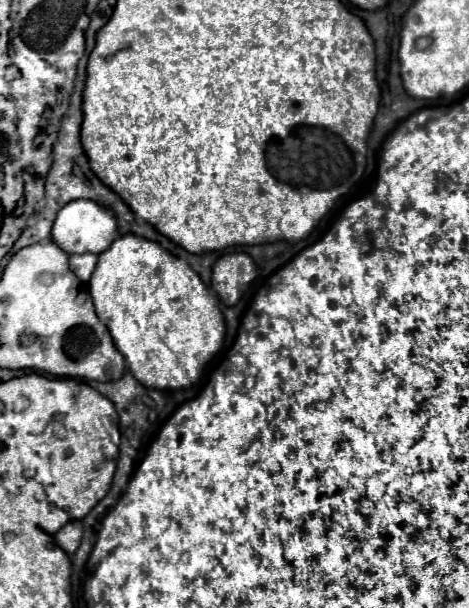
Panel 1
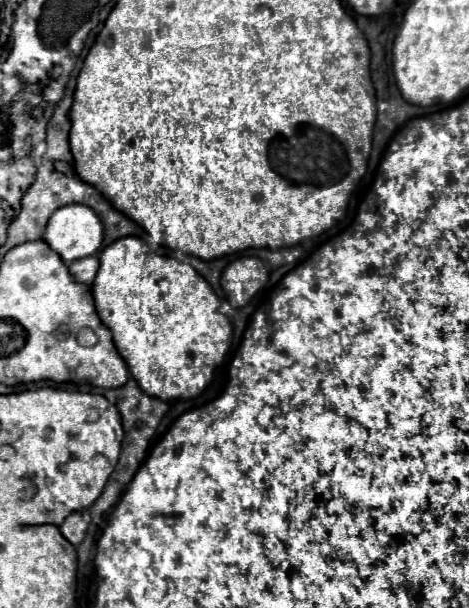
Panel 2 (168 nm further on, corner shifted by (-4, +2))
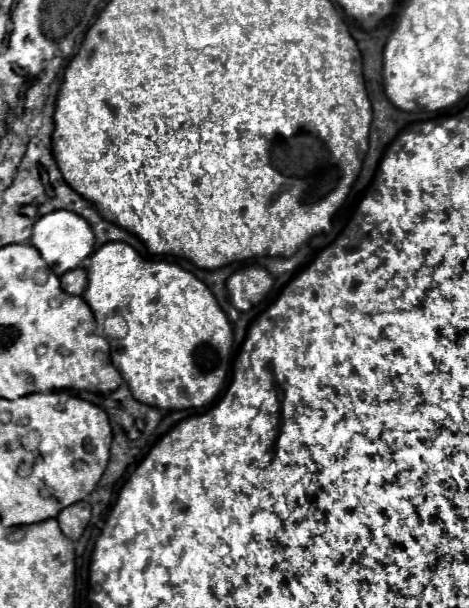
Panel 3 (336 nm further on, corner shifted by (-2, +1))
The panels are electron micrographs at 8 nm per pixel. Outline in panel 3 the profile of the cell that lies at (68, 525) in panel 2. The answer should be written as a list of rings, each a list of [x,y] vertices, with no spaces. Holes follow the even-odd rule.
[[[77,502],[73,506],[67,506],[59,516],[57,516],[57,522],[63,530],[63,534],[69,538],[69,540],[79,540],[79,536],[83,534],[87,522],[89,522],[89,516],[91,516],[91,506],[87,502]]]

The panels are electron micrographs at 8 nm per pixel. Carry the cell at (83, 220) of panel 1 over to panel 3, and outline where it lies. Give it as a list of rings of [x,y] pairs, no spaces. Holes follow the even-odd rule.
[[[55,210],[49,212],[45,216],[41,216],[35,226],[33,226],[33,236],[31,236],[31,244],[41,252],[43,260],[47,262],[47,266],[61,276],[61,286],[65,292],[69,294],[77,294],[81,296],[85,292],[87,286],[87,268],[83,266],[87,262],[87,258],[93,254],[93,246],[95,246],[95,236],[93,230],[89,226],[89,222],[69,210]],[[73,266],[79,266],[73,270]]]

